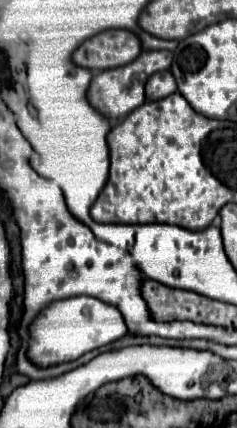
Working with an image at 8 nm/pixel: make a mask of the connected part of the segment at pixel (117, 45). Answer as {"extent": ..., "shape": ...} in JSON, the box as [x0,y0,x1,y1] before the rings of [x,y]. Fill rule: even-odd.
{"extent":[72,30,142,72],"shape":[[[106,30],[82,42],[72,54],[72,62],[94,72],[126,66],[142,52],[140,40],[128,30]]]}

